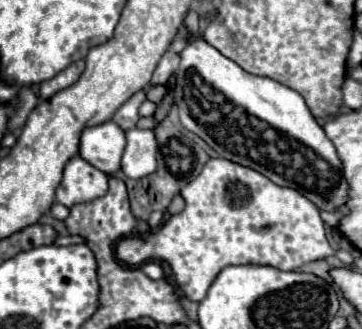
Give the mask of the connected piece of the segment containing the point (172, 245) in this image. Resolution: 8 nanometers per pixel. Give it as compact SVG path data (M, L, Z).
M223 157L209 159L199 177L195 177L187 187L181 189L181 197L185 199L185 209L179 215L169 217L169 221L163 223L159 231L147 237L121 239L115 255L127 265L141 265L149 259L167 261L175 273L177 287L181 289L183 297L191 301L201 301L207 295L207 289L215 281L217 273L227 265L263 263L273 265L281 271L295 271L307 263L335 255L329 245L319 209L309 199L303 199L303 195L299 195L295 189L279 187L265 175L249 167L231 163Z

